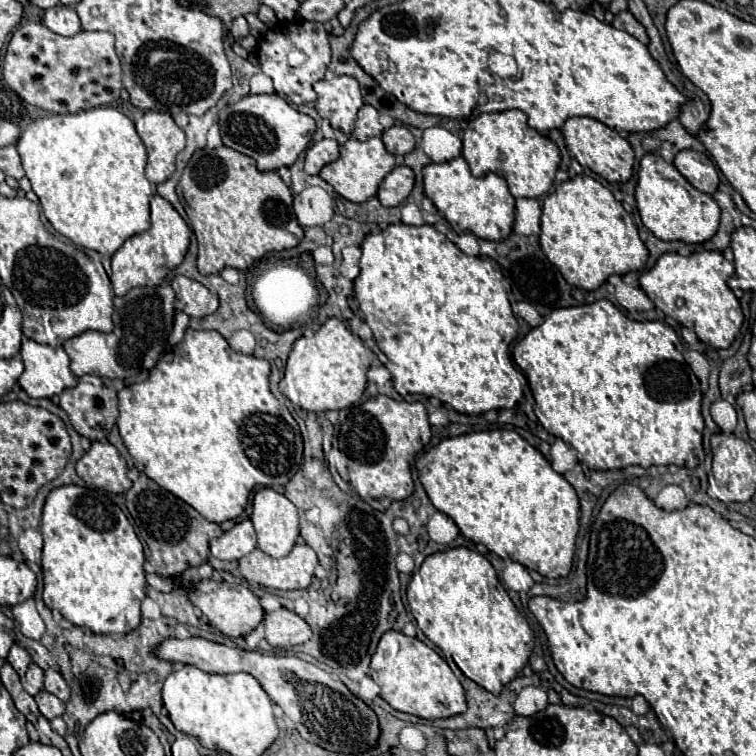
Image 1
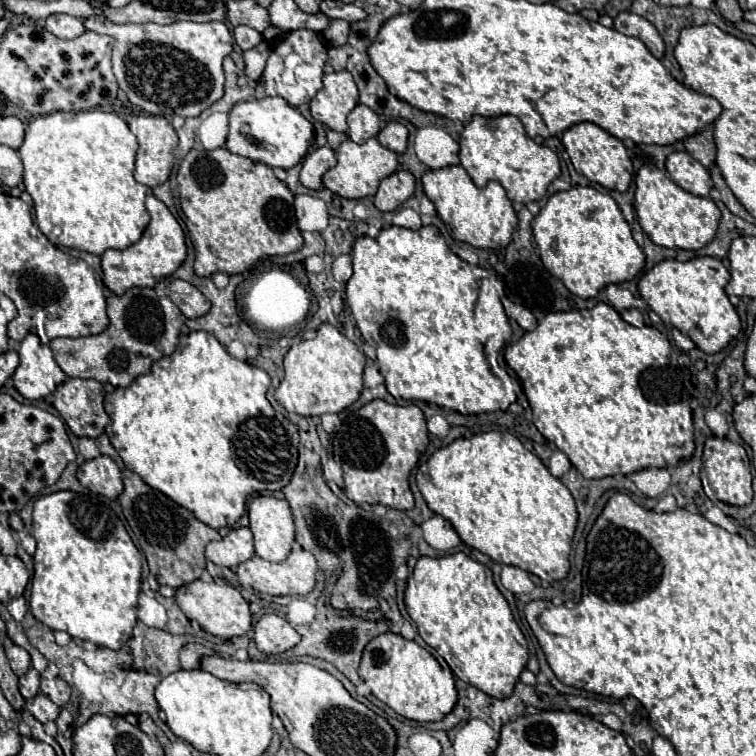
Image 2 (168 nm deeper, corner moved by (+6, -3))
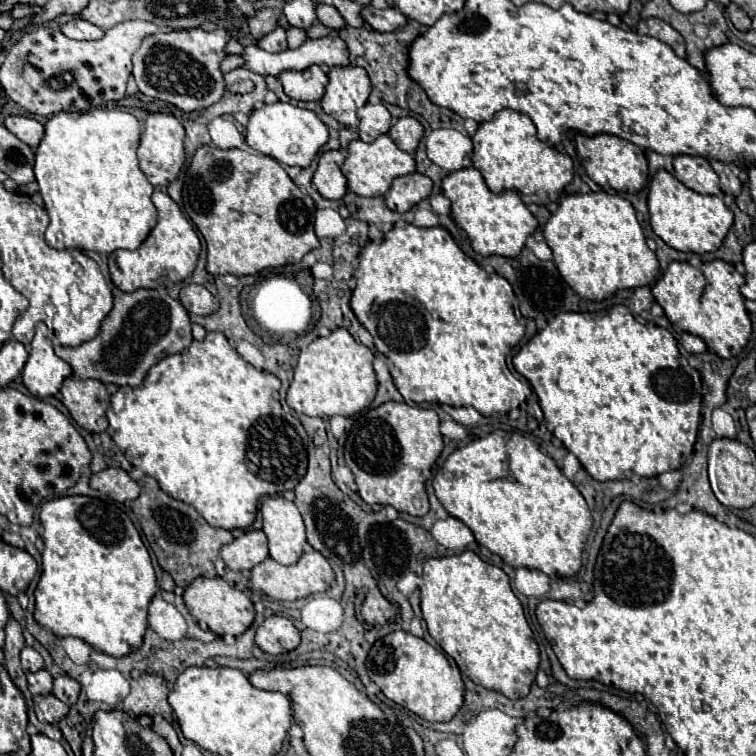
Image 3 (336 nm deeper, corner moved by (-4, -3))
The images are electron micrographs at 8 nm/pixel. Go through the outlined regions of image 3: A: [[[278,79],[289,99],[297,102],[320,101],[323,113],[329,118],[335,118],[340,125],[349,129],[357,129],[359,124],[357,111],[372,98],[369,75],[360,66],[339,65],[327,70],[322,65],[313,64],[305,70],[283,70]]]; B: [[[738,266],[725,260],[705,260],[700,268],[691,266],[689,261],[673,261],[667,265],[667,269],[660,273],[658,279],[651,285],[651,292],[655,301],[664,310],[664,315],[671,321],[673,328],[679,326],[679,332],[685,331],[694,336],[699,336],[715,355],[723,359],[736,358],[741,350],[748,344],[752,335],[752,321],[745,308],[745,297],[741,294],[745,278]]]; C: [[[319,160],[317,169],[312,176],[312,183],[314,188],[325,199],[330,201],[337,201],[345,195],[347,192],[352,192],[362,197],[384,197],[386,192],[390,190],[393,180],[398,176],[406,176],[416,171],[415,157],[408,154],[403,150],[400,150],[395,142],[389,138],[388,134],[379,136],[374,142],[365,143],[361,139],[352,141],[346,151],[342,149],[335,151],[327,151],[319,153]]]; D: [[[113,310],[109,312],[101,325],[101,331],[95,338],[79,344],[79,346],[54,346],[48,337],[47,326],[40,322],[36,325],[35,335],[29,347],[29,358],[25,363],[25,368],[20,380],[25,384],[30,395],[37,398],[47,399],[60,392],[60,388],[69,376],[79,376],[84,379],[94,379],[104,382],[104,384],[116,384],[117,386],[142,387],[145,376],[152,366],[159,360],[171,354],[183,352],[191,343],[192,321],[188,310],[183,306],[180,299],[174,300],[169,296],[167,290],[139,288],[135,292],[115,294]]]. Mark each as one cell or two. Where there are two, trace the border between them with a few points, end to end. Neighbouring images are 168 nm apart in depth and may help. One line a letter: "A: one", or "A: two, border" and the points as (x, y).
A: two, border (328, 70), (328, 82), (320, 97), (320, 101)
B: one
C: two, border (346, 151), (340, 170), (345, 178), (348, 191)
D: two, border (54, 346), (53, 351), (71, 368), (73, 374)

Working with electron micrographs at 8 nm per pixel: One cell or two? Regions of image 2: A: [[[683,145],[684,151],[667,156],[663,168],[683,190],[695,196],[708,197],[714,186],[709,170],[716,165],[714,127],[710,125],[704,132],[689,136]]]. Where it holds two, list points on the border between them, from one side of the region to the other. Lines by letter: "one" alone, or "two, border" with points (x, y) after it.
A: two, border (684, 151), (686, 150), (708, 171)

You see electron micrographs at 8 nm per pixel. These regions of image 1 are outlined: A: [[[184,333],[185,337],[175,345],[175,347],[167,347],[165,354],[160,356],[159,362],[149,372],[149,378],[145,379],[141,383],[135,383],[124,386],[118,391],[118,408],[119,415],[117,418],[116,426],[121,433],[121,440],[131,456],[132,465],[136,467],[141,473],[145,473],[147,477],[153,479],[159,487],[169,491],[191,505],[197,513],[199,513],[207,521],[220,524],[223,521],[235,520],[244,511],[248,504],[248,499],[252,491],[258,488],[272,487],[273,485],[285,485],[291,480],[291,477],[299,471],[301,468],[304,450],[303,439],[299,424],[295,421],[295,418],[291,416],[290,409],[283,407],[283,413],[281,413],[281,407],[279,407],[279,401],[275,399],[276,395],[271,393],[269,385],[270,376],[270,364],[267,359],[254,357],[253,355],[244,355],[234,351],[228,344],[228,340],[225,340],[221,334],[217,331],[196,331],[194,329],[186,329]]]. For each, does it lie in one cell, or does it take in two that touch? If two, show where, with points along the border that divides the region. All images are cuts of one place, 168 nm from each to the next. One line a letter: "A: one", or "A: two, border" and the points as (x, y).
A: one

